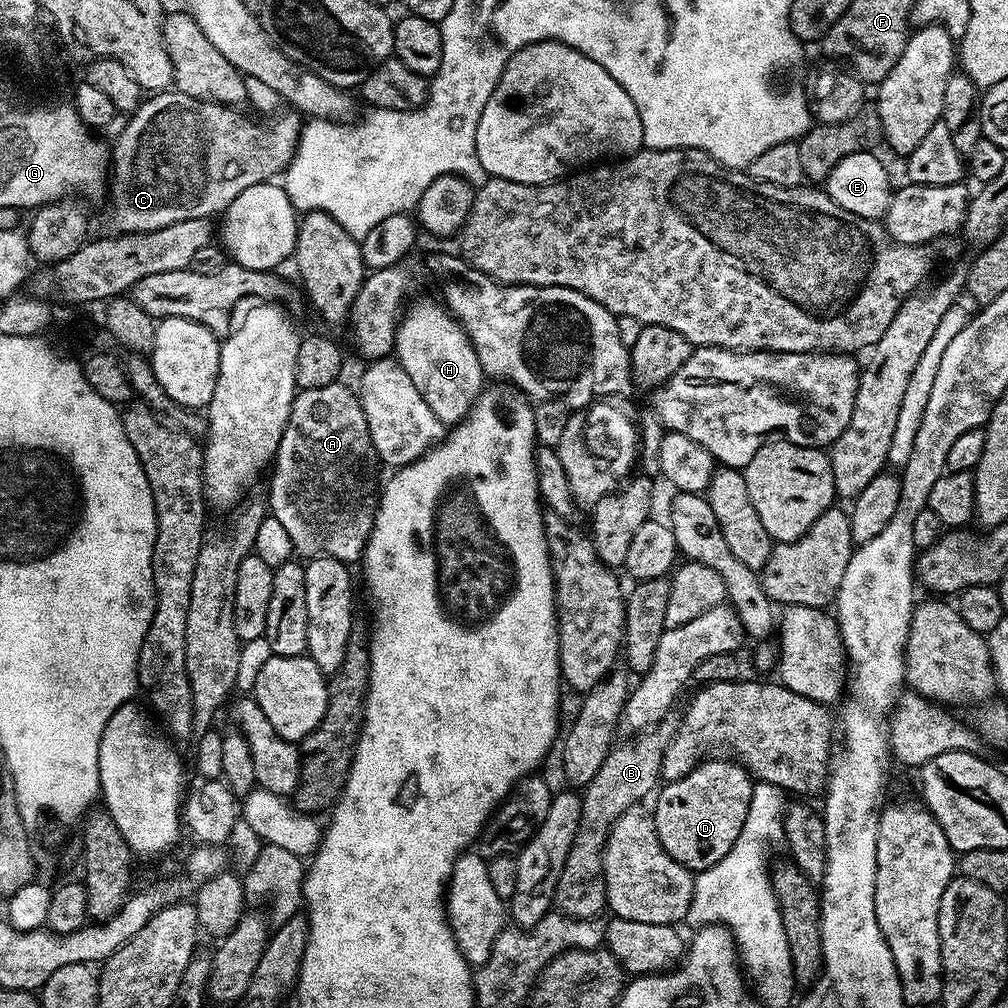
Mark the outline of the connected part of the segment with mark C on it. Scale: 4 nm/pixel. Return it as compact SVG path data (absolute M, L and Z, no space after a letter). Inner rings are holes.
M165 90L149 95L140 107L128 116L128 125L122 130L120 136L114 140L110 148L110 187L106 192L106 197L108 196L108 224L112 227L109 229L116 234L149 232L150 230L158 230L162 226L170 226L174 222L182 222L186 218L202 218L203 216L212 218L215 217L215 212L223 214L227 210L228 204L234 202L234 198L238 198L238 194L242 194L242 190L246 190L246 186L262 184L279 177L296 153L296 144L300 141L302 127L301 117L296 114L288 114L292 116L280 114L264 123L268 125L264 125L247 120L240 112L243 111L232 106L190 98L186 94L175 90Z

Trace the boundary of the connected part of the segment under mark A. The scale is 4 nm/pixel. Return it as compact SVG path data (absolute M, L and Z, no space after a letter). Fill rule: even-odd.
M342 383L297 391L282 442L276 451L276 469L268 484L266 508L270 515L282 522L282 530L286 530L297 557L338 558L343 564L352 566L355 560L357 563L363 557L372 525L376 522L378 480L376 484L371 468L372 463L377 463L378 457L366 426L359 395Z

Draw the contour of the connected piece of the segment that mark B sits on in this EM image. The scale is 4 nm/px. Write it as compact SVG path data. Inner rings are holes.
M669 714L659 724L641 731L633 744L613 747L608 753L606 762L602 762L602 770L594 774L590 783L583 785L580 796L580 825L576 831L574 842L570 846L570 854L566 858L566 866L562 866L562 874L558 874L555 907L565 916L578 920L595 920L606 908L604 895L604 847L608 841L614 822L626 810L637 807L644 799L651 797L661 783L660 767L664 751L676 736L678 720Z

